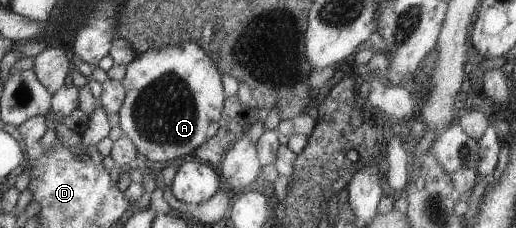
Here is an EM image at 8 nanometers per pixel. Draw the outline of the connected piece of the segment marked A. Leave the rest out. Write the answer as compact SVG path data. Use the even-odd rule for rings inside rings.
M184 42L174 48L162 48L162 50L150 48L144 54L136 55L125 67L126 75L120 81L125 89L125 98L117 111L120 119L119 127L123 135L128 136L134 144L137 152L144 156L146 162L172 162L176 158L192 153L216 134L224 112L225 97L221 76L216 72L210 58L196 44Z

